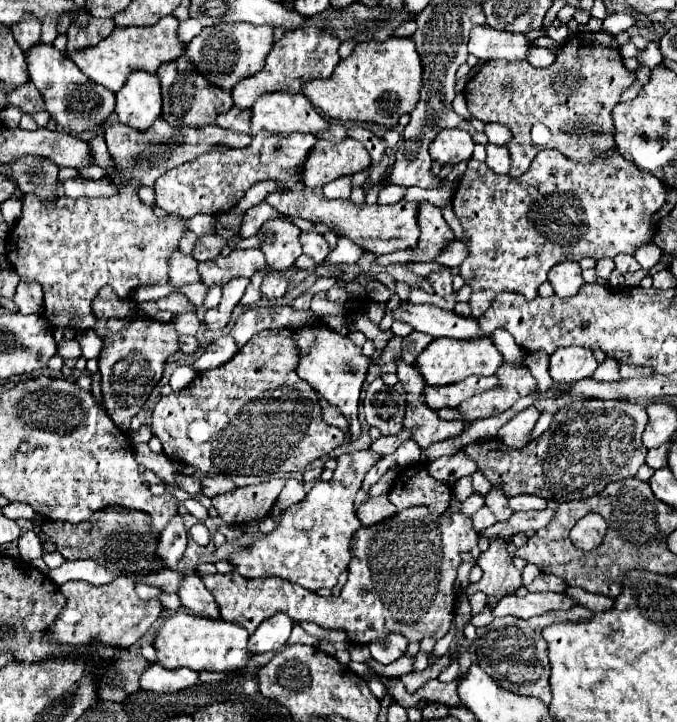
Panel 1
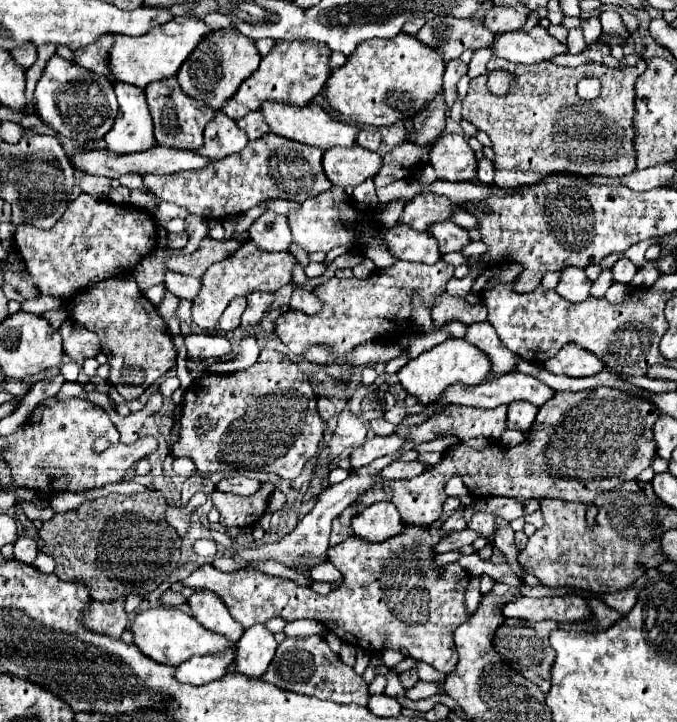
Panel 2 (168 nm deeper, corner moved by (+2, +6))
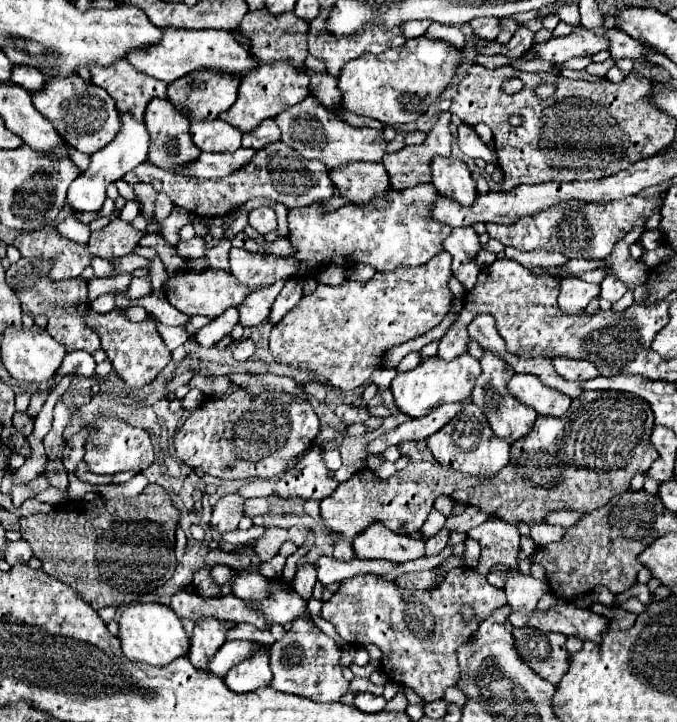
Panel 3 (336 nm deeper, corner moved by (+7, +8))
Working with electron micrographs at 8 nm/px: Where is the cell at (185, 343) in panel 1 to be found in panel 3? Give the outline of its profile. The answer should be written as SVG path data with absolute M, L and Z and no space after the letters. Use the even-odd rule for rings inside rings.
M240 340L240 342L236 342L236 348L232 348L234 358L240 362L254 358L254 352L256 352L256 344L252 340Z

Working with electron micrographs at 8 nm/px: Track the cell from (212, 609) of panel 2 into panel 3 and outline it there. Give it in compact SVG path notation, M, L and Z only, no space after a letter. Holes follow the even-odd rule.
M200 620L194 626L194 636L192 636L192 646L190 646L188 658L196 670L210 674L208 660L224 644L226 632L228 630L224 628L224 622L220 622L220 620Z

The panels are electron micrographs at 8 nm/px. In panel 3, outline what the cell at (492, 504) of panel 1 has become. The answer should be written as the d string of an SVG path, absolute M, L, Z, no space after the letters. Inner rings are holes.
M506 570L506 574L508 574L508 582L504 590L508 596L508 606L514 612L522 612L522 614L534 612L542 594L548 592L546 580L536 580L522 572L510 572L510 570Z

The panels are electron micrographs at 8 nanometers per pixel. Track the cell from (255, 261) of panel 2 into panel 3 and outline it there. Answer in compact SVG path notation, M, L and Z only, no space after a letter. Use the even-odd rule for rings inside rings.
M206 268L200 274L198 272L180 272L176 276L170 276L164 290L166 290L168 302L174 308L178 308L182 314L186 314L186 316L204 314L208 318L218 318L230 306L238 306L248 296L246 288L242 288L242 284L238 284L238 280L234 280L232 274L222 272L222 270L212 270L212 268Z

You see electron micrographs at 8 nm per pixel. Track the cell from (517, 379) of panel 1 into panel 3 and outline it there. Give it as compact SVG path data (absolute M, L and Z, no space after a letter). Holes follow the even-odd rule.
M468 402L468 406L458 414L458 420L450 420L446 428L438 430L426 442L430 452L442 466L452 466L456 472L462 472L466 476L476 476L482 480L494 478L510 462L510 444L498 440L498 436L490 432L490 426L486 424L482 410L472 402Z

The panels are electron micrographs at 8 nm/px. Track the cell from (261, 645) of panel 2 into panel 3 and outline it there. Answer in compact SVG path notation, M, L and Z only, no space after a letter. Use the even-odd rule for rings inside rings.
M258 646L254 650L254 658L244 660L242 664L236 664L226 674L224 682L232 692L238 692L238 694L254 692L258 688L270 686L272 672L270 672L270 666L268 666L268 650Z

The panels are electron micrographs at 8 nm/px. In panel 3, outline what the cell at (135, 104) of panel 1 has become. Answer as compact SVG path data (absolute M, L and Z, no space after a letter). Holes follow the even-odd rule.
M122 114L122 132L118 132L118 136L106 146L102 148L100 152L92 154L92 162L88 166L88 170L76 178L72 182L72 186L68 188L68 198L66 198L66 204L74 210L74 212L100 212L104 200L106 200L106 188L124 178L126 172L130 172L132 168L136 168L138 164L146 162L146 156L148 156L148 144L150 144L150 136L146 132L146 126L144 122L136 122L134 118Z

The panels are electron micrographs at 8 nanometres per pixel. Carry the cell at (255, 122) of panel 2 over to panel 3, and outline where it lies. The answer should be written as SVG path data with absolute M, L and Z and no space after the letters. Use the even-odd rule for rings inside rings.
M264 120L254 132L252 136L244 136L242 138L242 146L246 148L254 148L254 150L260 150L272 142L278 142L280 140L280 130L276 126L274 120Z

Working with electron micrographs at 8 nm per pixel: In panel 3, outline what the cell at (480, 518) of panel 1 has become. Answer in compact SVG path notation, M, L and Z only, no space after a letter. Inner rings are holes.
M488 520L472 528L468 536L482 546L480 566L476 568L476 572L488 574L494 564L502 564L510 570L518 568L520 534L516 526L502 524L502 520Z

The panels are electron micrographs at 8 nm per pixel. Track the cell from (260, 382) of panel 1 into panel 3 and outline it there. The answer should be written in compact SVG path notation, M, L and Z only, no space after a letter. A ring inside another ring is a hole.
M234 388L226 398L206 400L200 410L192 412L186 422L174 432L174 448L180 462L190 468L202 468L206 474L216 478L276 478L282 476L290 458L302 454L306 448L312 446L318 432L320 420L310 402L284 392L266 392L258 398L250 398L244 388Z

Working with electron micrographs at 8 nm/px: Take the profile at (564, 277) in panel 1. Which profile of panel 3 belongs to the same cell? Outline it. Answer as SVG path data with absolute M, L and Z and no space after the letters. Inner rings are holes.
M564 278L558 296L558 306L564 314L580 314L598 294L600 284L588 284L580 278Z

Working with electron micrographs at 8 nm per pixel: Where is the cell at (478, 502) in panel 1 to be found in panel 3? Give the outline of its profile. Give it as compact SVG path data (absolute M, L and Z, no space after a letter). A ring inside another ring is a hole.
M442 528L434 538L426 540L424 556L436 556L436 554L440 554L446 548L446 542L448 542L448 532Z

